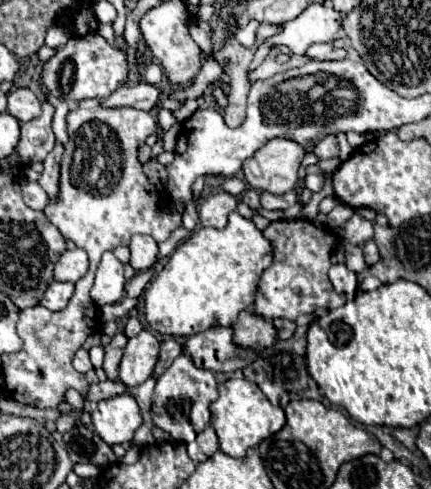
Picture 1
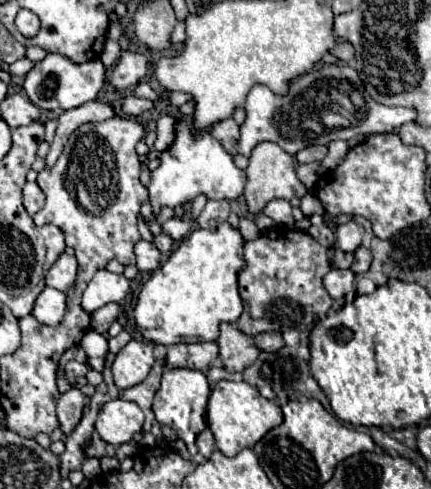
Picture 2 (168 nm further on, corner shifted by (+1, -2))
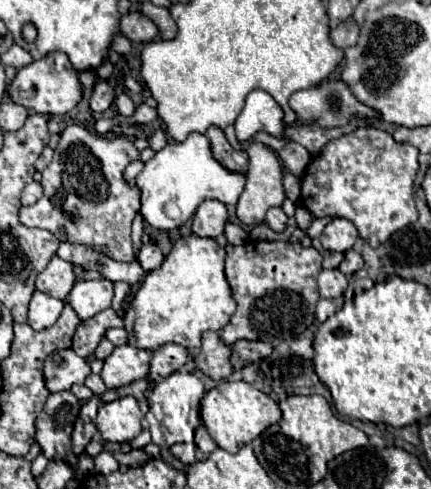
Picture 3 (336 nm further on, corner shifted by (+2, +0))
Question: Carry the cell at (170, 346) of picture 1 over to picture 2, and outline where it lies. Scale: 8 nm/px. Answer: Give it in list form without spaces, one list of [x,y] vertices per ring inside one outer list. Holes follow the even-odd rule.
[[[160,358],[160,360],[154,362],[154,366],[152,366],[152,370],[150,370],[150,374],[146,376],[144,382],[140,382],[140,384],[124,390],[124,392],[120,392],[122,400],[136,402],[142,408],[142,412],[146,414],[146,422],[144,422],[144,430],[142,430],[146,446],[154,446],[154,442],[156,442],[156,438],[150,434],[150,424],[154,422],[154,414],[152,414],[150,406],[152,406],[152,398],[154,398],[156,390],[160,388],[162,368],[164,368],[164,358]]]

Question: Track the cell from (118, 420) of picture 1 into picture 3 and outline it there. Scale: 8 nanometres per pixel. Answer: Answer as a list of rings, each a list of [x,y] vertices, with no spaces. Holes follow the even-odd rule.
[[[133,396],[105,402],[97,412],[97,430],[105,442],[131,442],[141,432],[143,414]]]

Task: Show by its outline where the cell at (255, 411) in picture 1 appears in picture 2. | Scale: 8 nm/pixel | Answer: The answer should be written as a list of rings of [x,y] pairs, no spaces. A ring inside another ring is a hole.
[[[222,380],[214,386],[208,408],[206,424],[216,438],[216,446],[224,456],[236,456],[244,448],[254,448],[254,444],[272,428],[282,422],[282,410],[278,404],[266,400],[256,386],[246,382],[228,382]]]

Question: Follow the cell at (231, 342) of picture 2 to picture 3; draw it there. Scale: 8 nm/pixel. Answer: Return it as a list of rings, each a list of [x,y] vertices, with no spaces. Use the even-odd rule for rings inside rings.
[[[219,332],[203,334],[201,350],[195,354],[195,364],[205,376],[213,380],[225,380],[235,370],[231,368],[231,346],[219,340]]]

